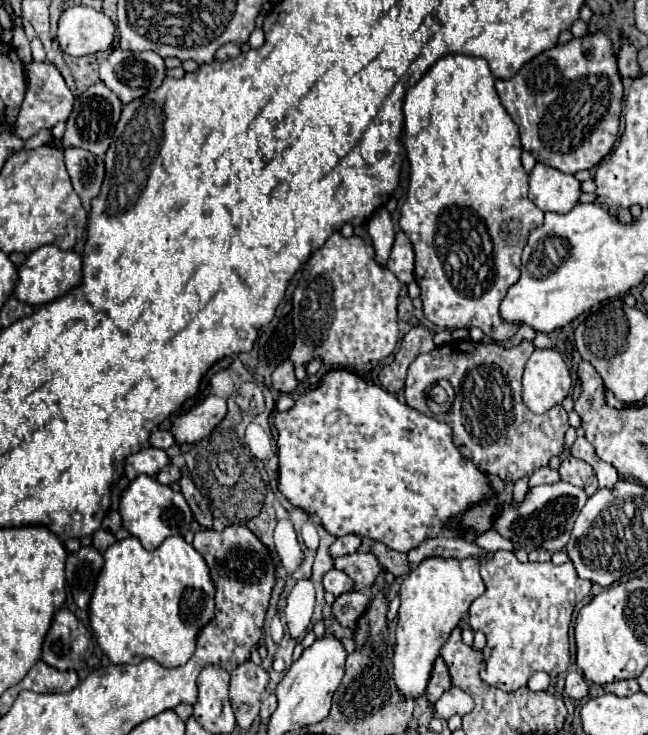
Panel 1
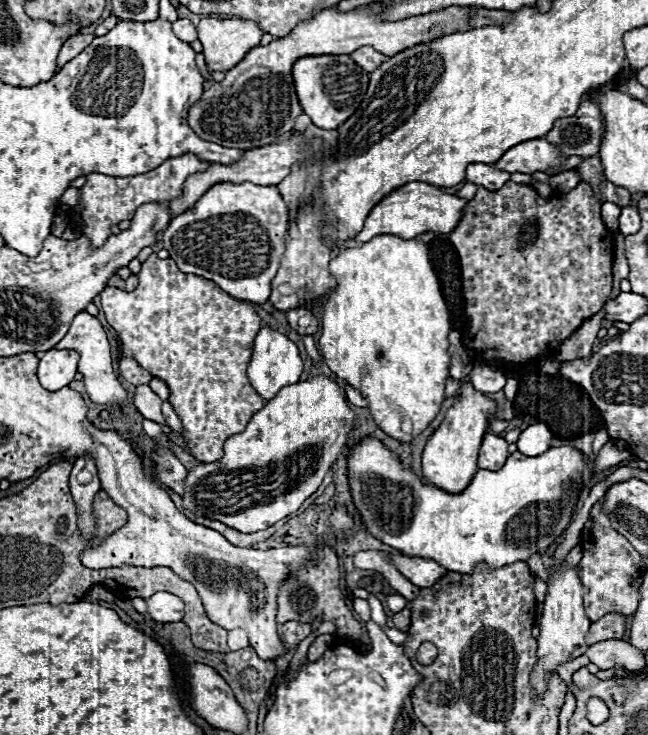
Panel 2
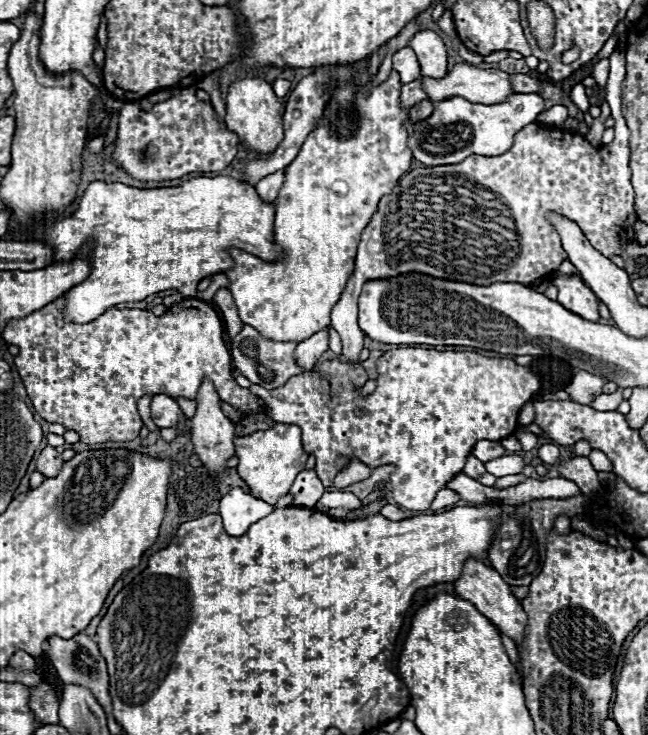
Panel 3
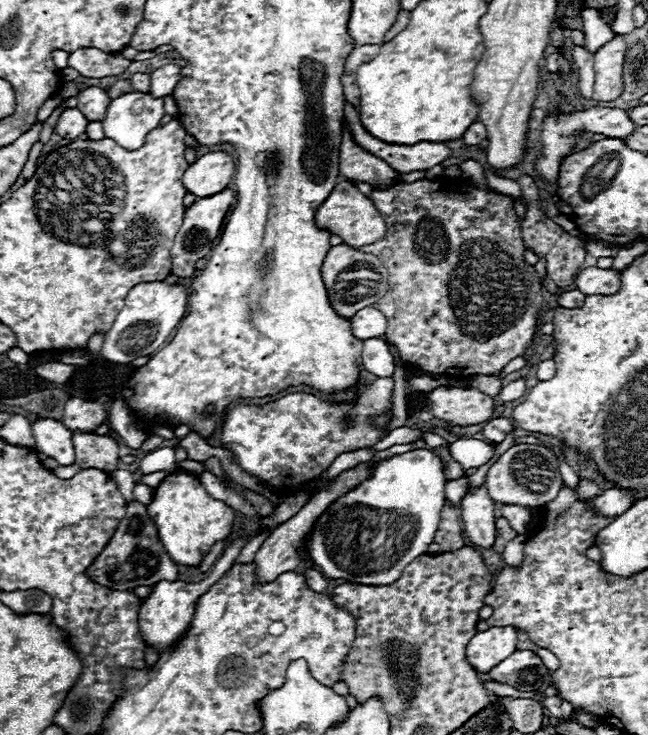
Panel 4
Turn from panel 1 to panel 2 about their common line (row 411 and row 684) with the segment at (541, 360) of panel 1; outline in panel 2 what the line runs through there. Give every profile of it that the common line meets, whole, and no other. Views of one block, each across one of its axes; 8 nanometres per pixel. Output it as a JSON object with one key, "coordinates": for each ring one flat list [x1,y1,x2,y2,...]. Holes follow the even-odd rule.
{"coordinates":[[550,564,548,568,556,568,556,570,548,580,548,594,544,600,544,612,542,612,540,636,538,636,538,652,536,652,538,662,530,674,530,684,536,690,536,694,546,692,548,676,552,672,556,672,556,668,560,664,566,664,566,662,586,654,588,644,584,642,584,638,592,624,588,620,588,616,584,614,584,606,582,606,582,596,586,594,586,588,578,580,578,566,562,570,562,564,558,564,558,566]]}

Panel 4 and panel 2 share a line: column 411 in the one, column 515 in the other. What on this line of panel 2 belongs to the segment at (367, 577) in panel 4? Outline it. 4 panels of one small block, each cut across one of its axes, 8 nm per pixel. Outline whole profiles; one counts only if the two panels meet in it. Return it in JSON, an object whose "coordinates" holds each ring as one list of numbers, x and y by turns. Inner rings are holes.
{"coordinates":[[374,436,358,440,348,450,346,462,354,508,358,510,364,528,374,538,396,548,402,556,428,558,438,562,442,568,460,574,472,574,480,562,494,570,520,560,524,562,534,554,548,552,548,548,562,538,562,532,572,522,578,498,586,492,586,486,594,476,590,458,572,444,552,446,540,456,524,456,520,452,512,452,500,470,478,470,466,490,460,494,450,494,428,482,422,482,414,470,400,460,398,454,388,450]]}

